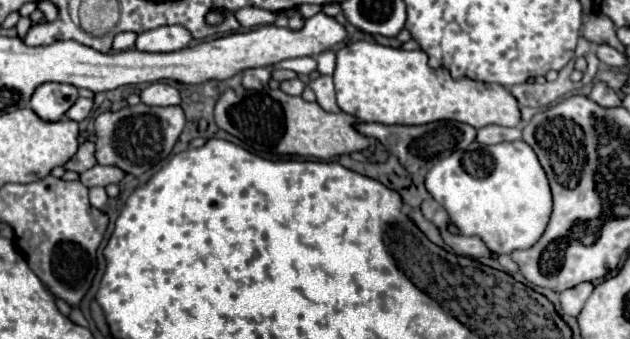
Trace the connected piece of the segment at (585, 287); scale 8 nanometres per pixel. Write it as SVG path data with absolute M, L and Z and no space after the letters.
M582 282L582 284L576 284L574 288L562 290L560 292L560 302L562 302L564 312L570 314L570 316L578 316L578 312L582 310L586 298L590 296L592 288L594 288L592 282Z

